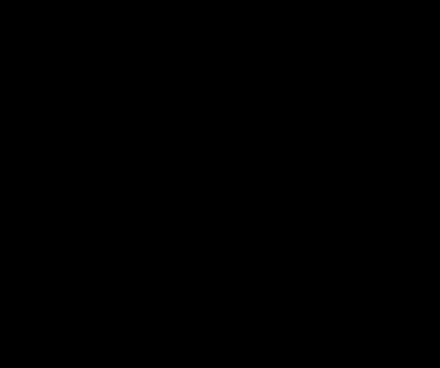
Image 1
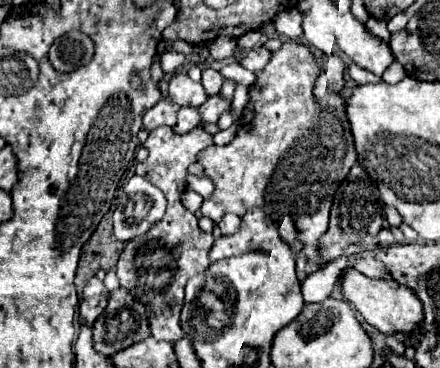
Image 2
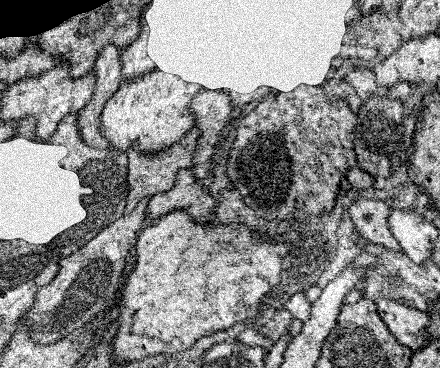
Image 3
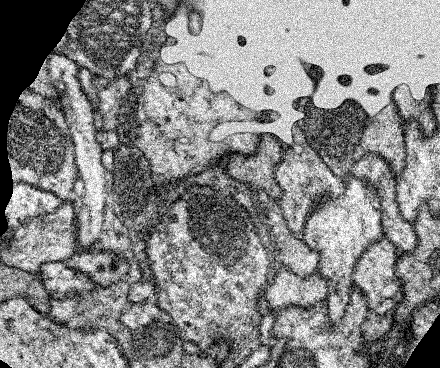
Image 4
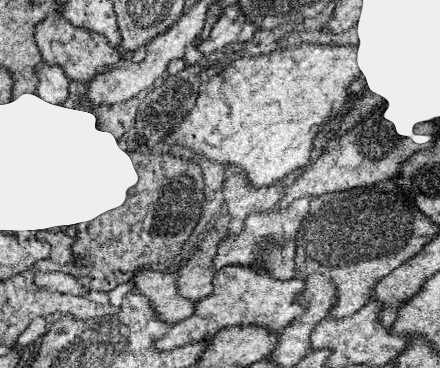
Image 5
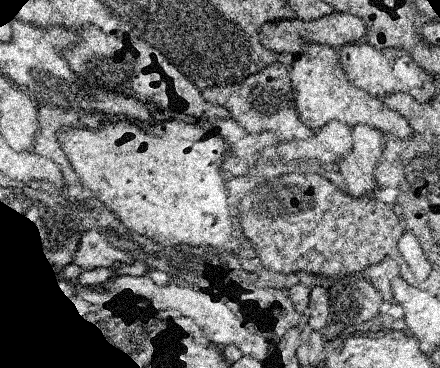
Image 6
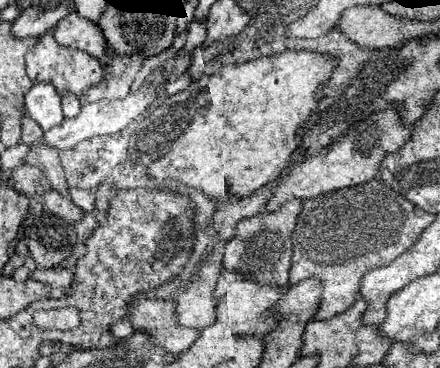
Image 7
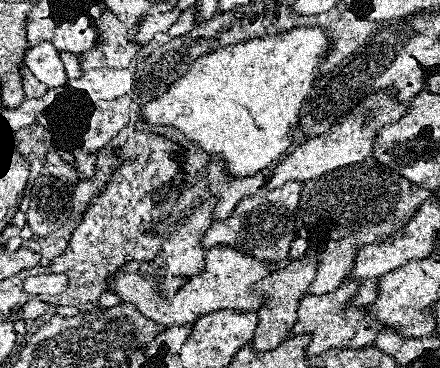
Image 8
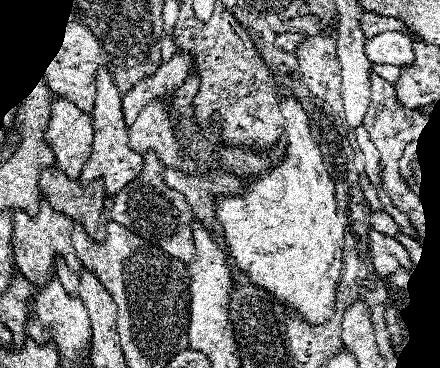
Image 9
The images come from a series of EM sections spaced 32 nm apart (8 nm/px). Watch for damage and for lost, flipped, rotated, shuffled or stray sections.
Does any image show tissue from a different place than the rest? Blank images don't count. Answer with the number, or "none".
2

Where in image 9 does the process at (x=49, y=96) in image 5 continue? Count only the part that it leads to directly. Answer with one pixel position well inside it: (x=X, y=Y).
(x=392, y=48)

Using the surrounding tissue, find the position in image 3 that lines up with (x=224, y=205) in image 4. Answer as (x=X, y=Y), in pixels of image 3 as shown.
(x=248, y=180)

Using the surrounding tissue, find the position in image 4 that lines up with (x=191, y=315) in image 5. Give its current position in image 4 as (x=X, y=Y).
(x=327, y=287)

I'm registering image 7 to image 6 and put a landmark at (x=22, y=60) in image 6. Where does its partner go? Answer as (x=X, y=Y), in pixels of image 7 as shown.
(x=424, y=60)

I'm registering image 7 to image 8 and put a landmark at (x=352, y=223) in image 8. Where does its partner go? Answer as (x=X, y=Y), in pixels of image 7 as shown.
(x=352, y=248)

